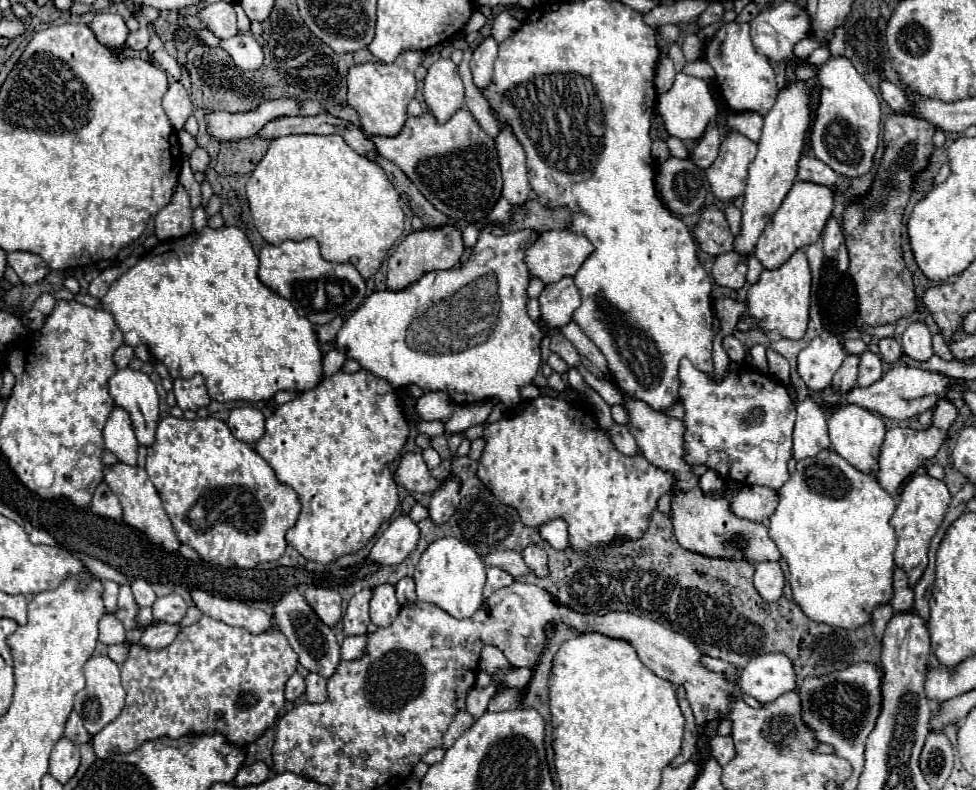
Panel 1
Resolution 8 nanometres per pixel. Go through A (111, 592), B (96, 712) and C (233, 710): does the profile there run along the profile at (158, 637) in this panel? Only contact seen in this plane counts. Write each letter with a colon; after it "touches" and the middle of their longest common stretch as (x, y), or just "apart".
A: apart
B: apart
C: touches (160, 647)

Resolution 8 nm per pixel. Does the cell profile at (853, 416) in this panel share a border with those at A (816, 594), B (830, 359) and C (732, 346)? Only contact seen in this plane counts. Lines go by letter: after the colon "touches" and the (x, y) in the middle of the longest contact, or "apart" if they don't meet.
A: touches (849, 462)
B: apart
C: apart

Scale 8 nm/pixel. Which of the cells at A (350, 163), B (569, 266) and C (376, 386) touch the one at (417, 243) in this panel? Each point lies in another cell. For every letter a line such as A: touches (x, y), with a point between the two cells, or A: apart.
A: touches (393, 248)
B: apart
C: apart

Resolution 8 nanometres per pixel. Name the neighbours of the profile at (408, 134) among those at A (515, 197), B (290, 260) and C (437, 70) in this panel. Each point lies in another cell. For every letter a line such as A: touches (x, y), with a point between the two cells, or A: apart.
A: touches (499, 168)
B: apart
C: touches (447, 120)

